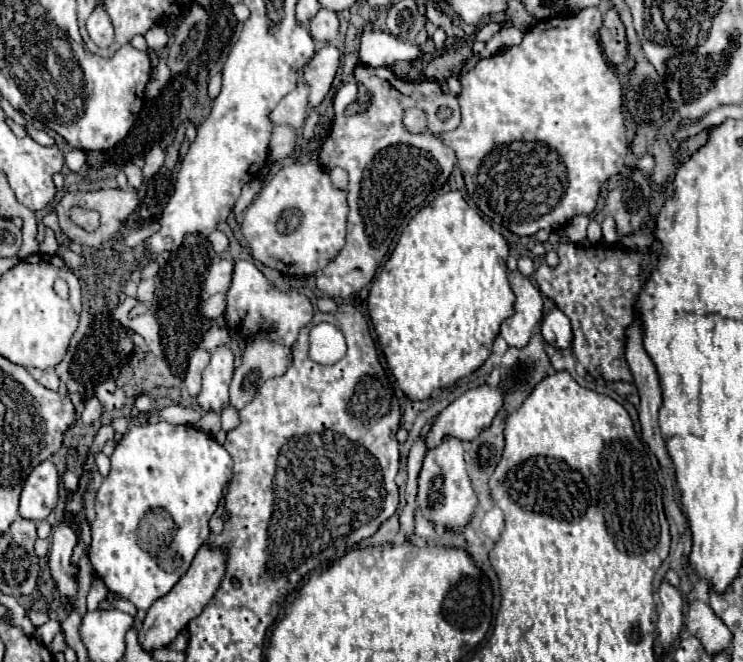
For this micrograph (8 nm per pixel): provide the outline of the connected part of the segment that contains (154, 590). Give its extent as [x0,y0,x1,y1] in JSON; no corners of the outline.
[91,423,233,611]

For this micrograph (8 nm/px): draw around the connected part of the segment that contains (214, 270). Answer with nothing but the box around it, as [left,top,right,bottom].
[201,259,233,299]

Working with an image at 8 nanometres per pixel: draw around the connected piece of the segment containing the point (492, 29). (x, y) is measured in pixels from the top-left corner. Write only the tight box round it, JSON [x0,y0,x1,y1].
[473,23,501,41]

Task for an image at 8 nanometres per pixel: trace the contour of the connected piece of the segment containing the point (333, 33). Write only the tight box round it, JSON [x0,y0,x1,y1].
[311,9,339,43]

